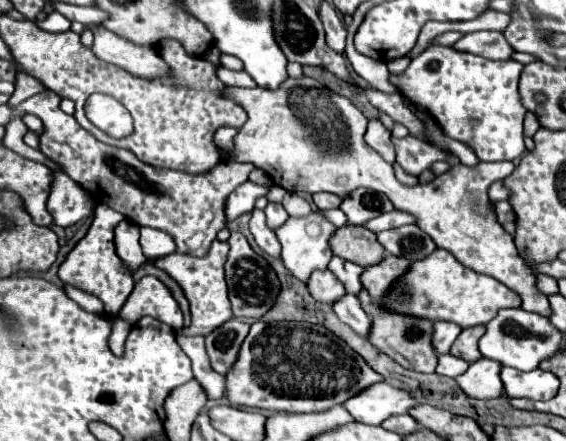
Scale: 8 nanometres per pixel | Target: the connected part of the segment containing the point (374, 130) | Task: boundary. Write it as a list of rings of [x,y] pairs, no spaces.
[[[377,118],[369,120],[365,142],[369,146],[373,146],[385,158],[385,162],[389,162],[389,164],[395,162],[395,148],[391,144],[391,132],[381,124],[381,120],[377,120]]]

